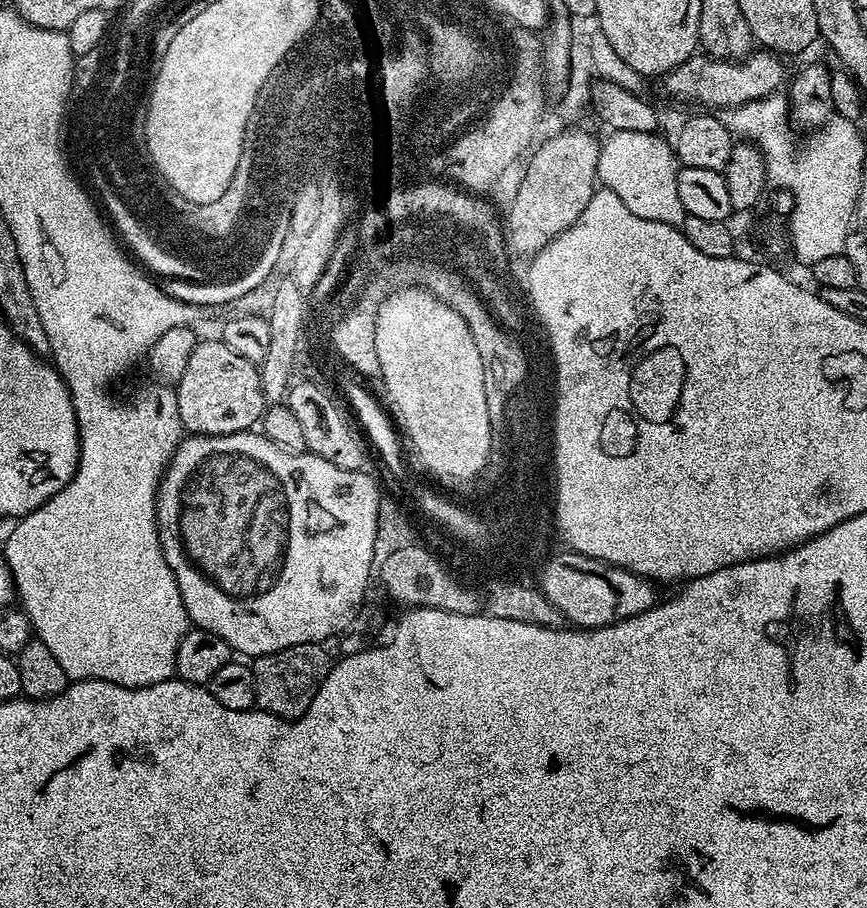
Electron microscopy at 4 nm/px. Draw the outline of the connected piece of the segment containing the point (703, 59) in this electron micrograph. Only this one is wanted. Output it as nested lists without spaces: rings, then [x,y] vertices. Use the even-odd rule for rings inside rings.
[[[767,50],[753,51],[742,60],[713,60],[707,54],[693,54],[689,60],[663,77],[664,92],[684,104],[701,104],[704,110],[737,108],[746,102],[779,93],[785,87],[785,61]]]

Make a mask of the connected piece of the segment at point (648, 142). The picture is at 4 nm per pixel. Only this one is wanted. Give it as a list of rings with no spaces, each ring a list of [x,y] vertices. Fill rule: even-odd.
[[[612,132],[609,137],[600,145],[599,183],[618,194],[630,214],[650,222],[683,225],[686,213],[678,199],[678,161],[673,145],[656,132]]]

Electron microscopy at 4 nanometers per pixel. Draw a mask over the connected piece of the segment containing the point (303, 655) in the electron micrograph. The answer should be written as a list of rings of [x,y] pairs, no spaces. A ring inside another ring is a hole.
[[[323,643],[286,646],[274,654],[262,654],[251,661],[254,674],[256,705],[261,711],[270,712],[280,719],[296,719],[304,716],[322,682],[332,669],[333,657],[328,657]]]

